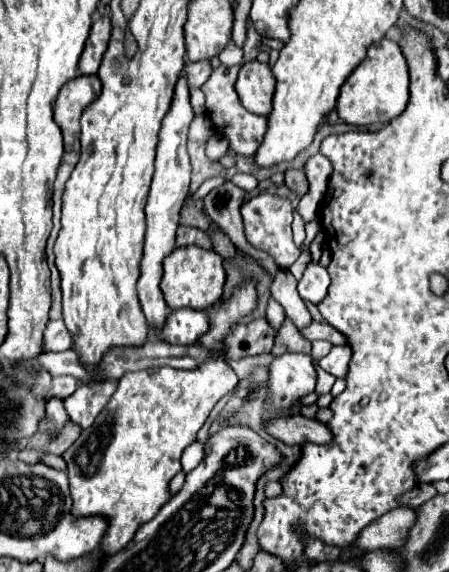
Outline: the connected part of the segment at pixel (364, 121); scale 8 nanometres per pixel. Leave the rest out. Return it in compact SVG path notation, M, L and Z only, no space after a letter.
M382 39L368 47L368 57L362 61L356 71L346 79L346 83L340 89L336 111L338 117L350 125L370 125L370 123L388 123L394 117L398 117L406 105L408 105L408 91L410 75L408 75L408 63L402 55L400 45L394 39Z

